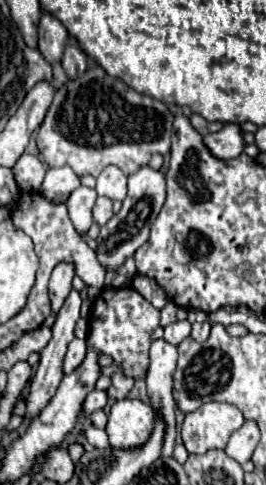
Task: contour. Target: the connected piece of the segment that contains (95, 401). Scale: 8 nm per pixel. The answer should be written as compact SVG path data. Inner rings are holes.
M93 390L93 392L87 394L87 398L85 398L85 402L83 402L83 410L85 410L83 414L91 414L91 412L103 408L105 404L107 404L107 392Z

